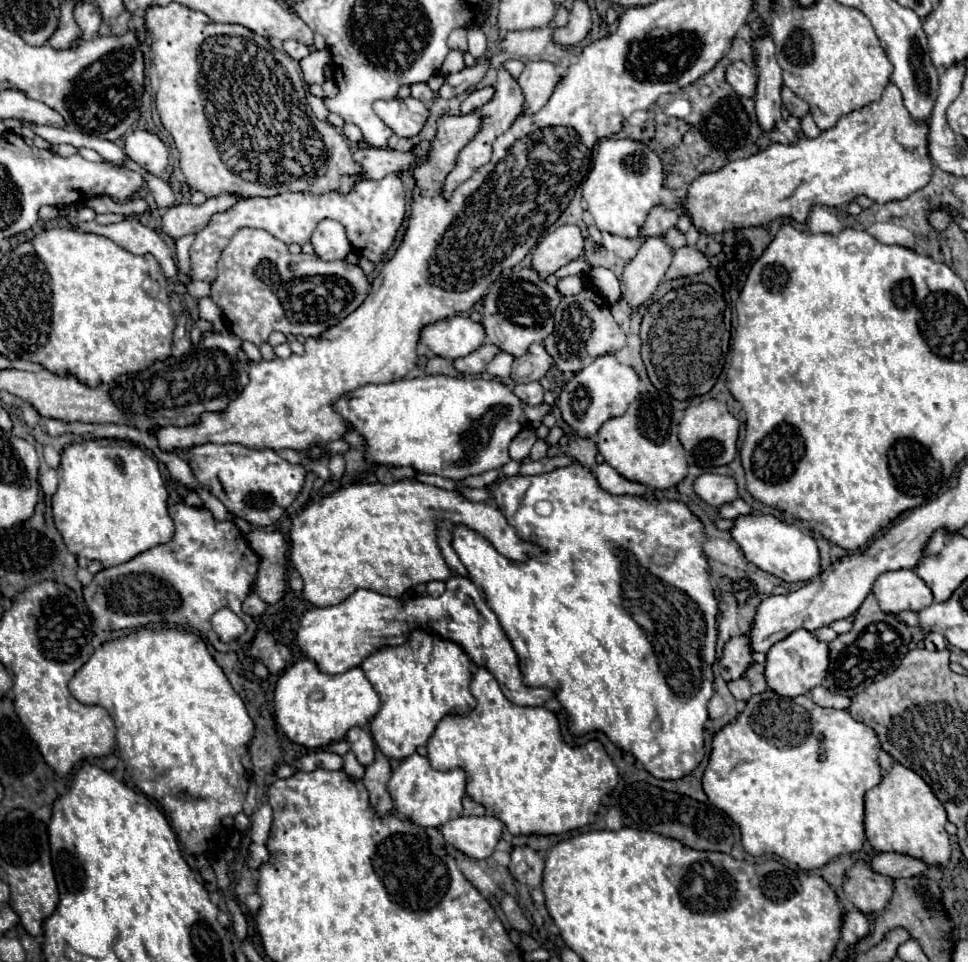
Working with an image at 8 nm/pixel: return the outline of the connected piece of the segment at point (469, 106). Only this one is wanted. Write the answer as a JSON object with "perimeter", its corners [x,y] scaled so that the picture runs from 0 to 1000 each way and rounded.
{"perimeter":[[[505,89],[505,91],[497,91],[497,94],[491,94],[491,96],[487,96],[480,104],[478,104],[478,108],[476,108],[476,119],[485,119],[485,116],[491,116],[493,112],[497,112],[499,108],[503,108],[507,102],[509,102],[509,91]]]}

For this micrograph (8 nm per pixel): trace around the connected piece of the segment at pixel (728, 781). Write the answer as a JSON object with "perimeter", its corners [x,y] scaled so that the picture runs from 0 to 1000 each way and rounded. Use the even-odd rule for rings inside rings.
{"perimeter":[[[790,717],[776,723],[763,746],[737,765],[732,796],[726,805],[726,821],[730,830],[765,861],[765,875],[774,888],[805,890],[830,904],[842,904],[871,886],[883,888],[892,881],[892,830],[894,823],[910,811],[912,802],[902,757],[881,748],[875,738],[840,732],[834,721],[809,726],[799,717]],[[848,763],[852,767],[852,790],[844,788],[848,782]]]}

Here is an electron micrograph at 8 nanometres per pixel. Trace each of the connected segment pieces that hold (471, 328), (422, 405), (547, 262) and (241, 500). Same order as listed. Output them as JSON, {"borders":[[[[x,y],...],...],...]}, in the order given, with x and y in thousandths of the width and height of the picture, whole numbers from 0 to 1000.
{"borders":[[[[466,328],[447,337],[441,337],[435,343],[433,356],[439,358],[449,370],[458,372],[478,372],[493,364],[501,356],[499,339],[487,331]]],[[[437,391],[437,393],[416,393],[400,399],[379,399],[358,412],[352,412],[348,420],[348,430],[375,455],[375,474],[381,482],[392,480],[392,468],[402,472],[410,484],[427,484],[435,493],[451,493],[470,501],[485,495],[495,495],[503,489],[515,489],[526,480],[526,459],[542,443],[542,430],[538,426],[538,416],[528,403],[513,395],[499,393],[464,393],[464,391]]],[[[582,233],[571,241],[565,241],[557,254],[551,258],[549,279],[565,291],[565,287],[573,285],[580,277],[588,274],[602,262],[602,245],[596,235]]],[[[208,462],[193,468],[193,476],[206,503],[224,516],[237,532],[263,547],[284,545],[307,518],[315,499],[311,482],[299,482],[282,468],[268,470],[247,462]]]]}

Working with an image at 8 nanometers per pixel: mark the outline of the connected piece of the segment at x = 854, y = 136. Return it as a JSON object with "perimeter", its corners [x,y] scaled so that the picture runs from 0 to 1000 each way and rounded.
{"perimeter":[[[918,87],[910,106],[902,106],[898,112],[887,112],[871,121],[858,135],[848,137],[844,143],[827,143],[823,150],[799,150],[774,164],[757,166],[741,179],[724,181],[710,195],[706,208],[706,225],[712,225],[716,235],[724,243],[745,243],[765,237],[786,237],[801,227],[819,227],[825,233],[834,231],[838,214],[850,212],[867,216],[887,204],[896,204],[902,210],[933,208],[945,198],[954,195],[962,187],[964,168],[958,158],[958,129],[943,127],[933,110],[931,96]]]}

